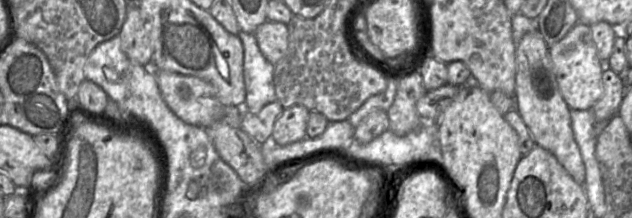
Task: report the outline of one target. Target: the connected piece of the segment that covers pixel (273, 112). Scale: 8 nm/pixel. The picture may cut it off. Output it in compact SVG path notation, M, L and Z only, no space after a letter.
M274 101L265 105L258 113L244 112L241 129L254 141L262 144L271 137L274 123L283 109L280 102Z

